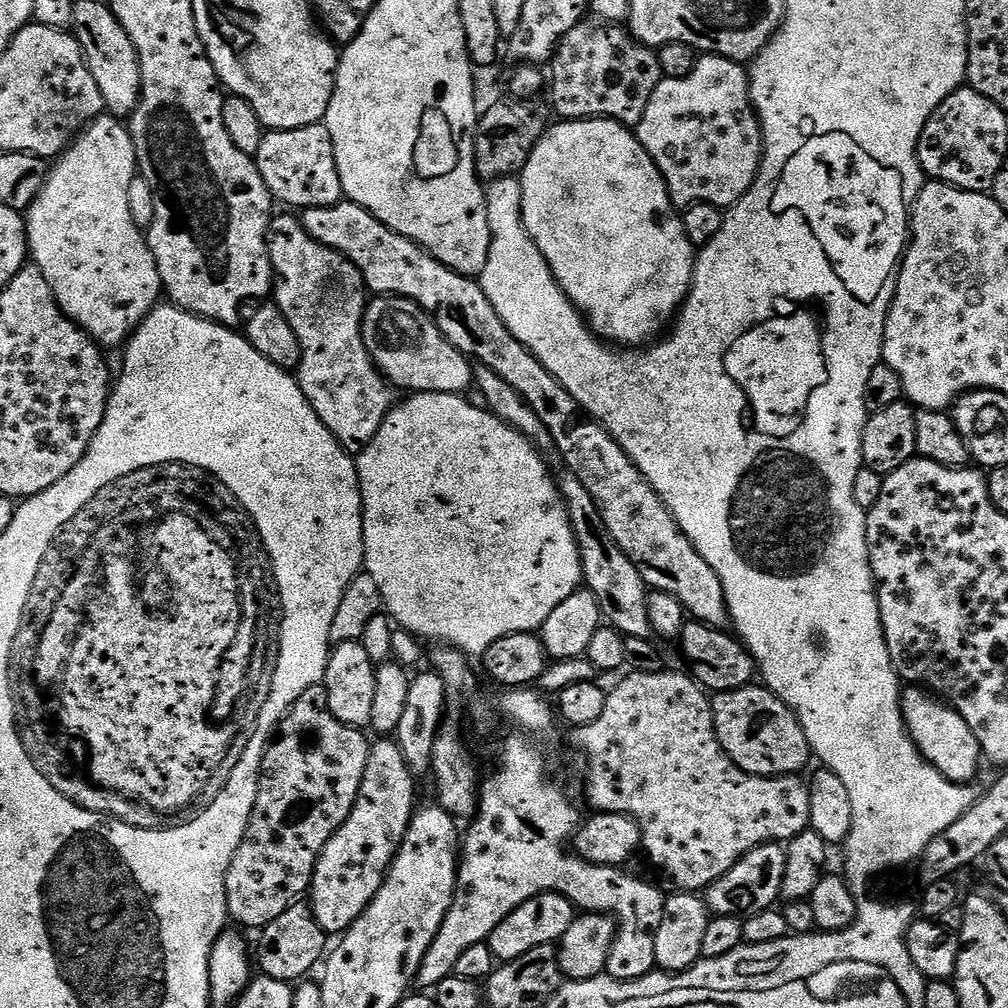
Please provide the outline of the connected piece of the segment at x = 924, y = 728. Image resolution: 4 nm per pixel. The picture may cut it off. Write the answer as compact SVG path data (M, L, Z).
M908 686L903 689L900 697L900 712L904 716L908 735L916 743L920 755L951 784L971 785L976 771L982 765L980 743L978 738L974 738L974 730L966 726L964 719L953 710L951 704L929 694L923 687Z

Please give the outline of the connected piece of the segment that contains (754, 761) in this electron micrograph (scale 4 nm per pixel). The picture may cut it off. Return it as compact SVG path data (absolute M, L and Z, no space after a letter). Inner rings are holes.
M749 686L718 692L711 697L714 730L718 734L718 742L726 750L726 754L743 772L752 776L794 776L803 773L803 768L810 761L808 739L792 709L780 701L767 686Z

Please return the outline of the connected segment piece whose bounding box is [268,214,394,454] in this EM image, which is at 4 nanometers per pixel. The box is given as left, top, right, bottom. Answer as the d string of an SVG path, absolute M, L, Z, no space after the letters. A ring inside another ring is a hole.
M273 215L268 224L268 257L272 260L272 270L278 281L274 288L274 302L282 310L286 322L290 322L300 343L300 389L337 442L348 453L358 454L372 441L374 434L378 434L388 411L394 407L394 389L372 361L364 341L364 279L341 252L316 241L305 230L299 215L288 215L292 216Z

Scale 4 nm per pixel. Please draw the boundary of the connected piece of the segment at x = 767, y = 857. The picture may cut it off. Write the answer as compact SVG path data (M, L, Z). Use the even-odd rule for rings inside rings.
M779 843L761 844L750 850L722 878L718 878L706 890L706 903L712 916L738 916L747 918L767 912L772 903L780 900L780 887L786 868L787 851Z

